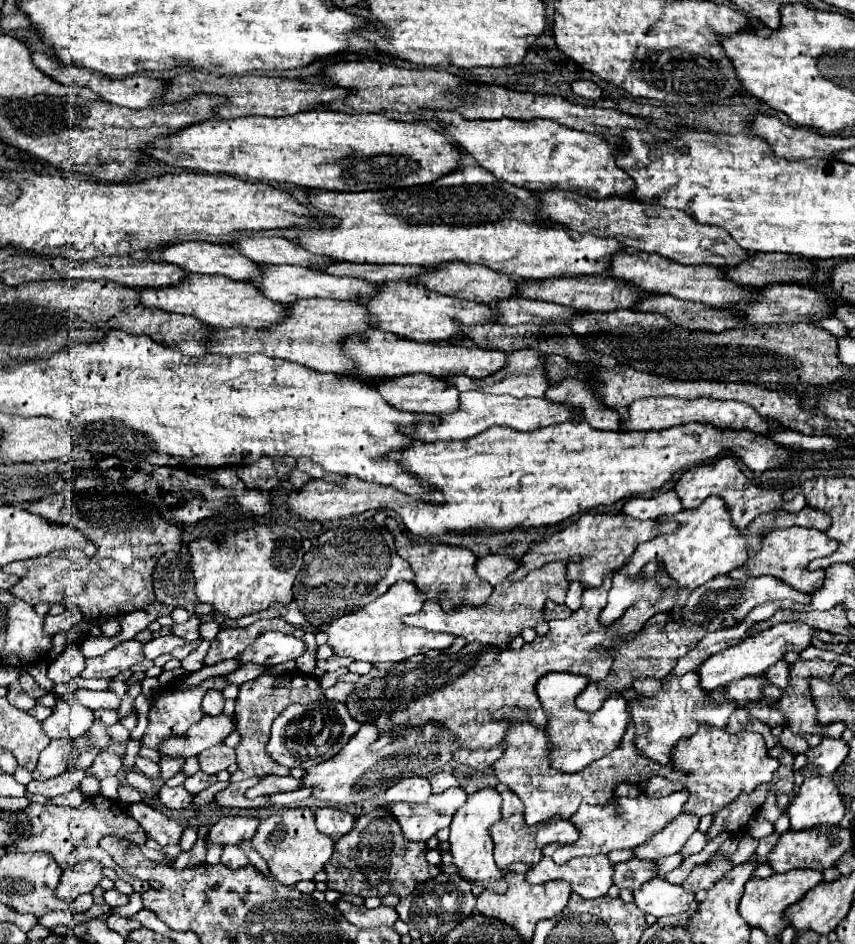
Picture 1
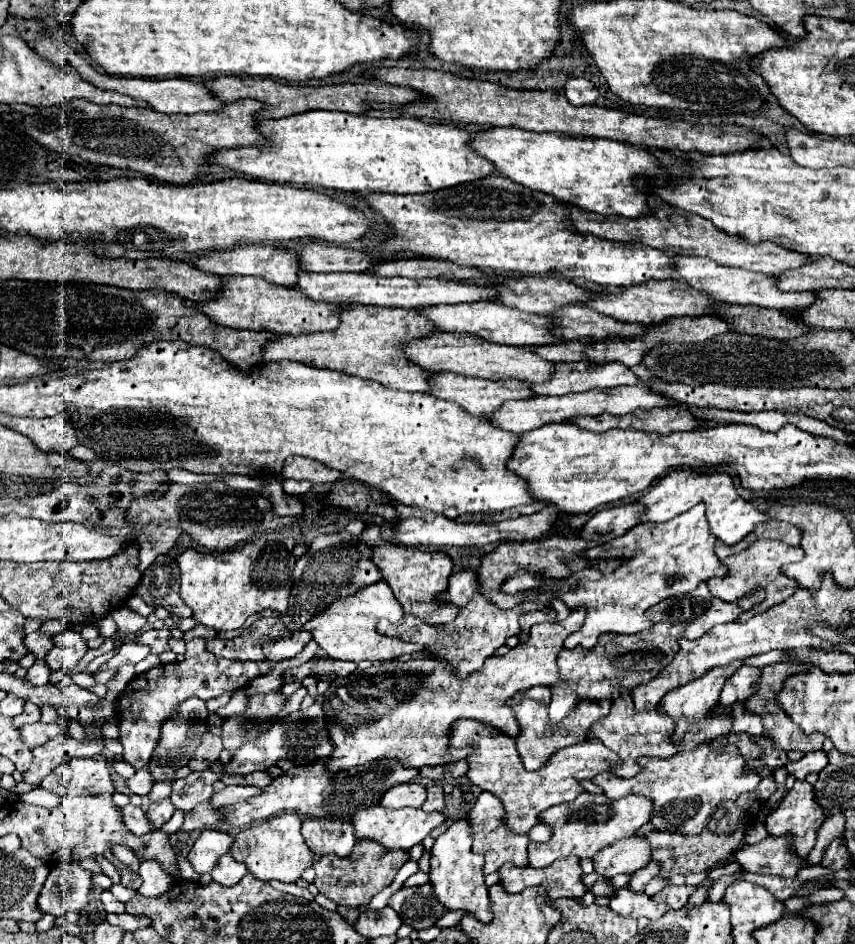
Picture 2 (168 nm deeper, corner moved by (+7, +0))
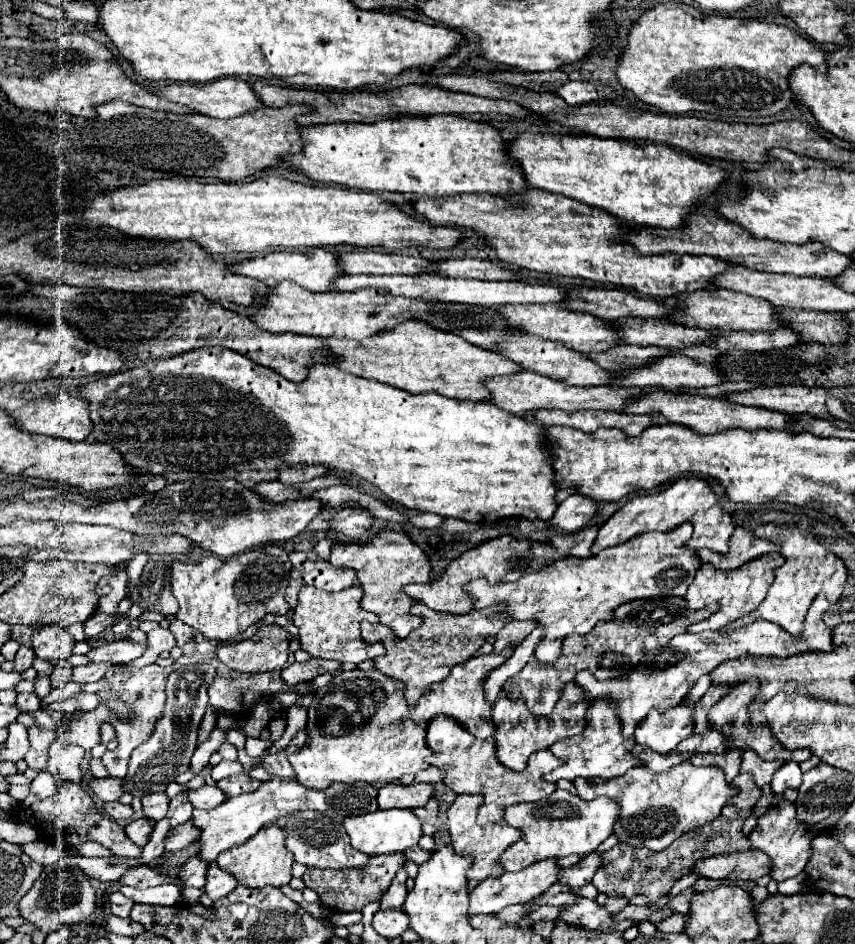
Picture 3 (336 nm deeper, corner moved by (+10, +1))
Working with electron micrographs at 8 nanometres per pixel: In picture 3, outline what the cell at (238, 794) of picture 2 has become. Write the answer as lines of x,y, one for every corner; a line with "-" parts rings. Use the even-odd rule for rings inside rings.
201,786
197,790
189,790
187,792
187,800
201,810
209,810
209,808
217,808
217,804
225,802
225,794
217,788
217,786

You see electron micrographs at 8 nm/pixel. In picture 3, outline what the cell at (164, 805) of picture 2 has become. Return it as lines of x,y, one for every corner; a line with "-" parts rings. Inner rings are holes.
137,818
137,820
133,820
133,822
129,822
129,824
125,826
127,836
129,836
139,848
143,848
143,846
149,842
151,830
153,830
153,826
151,826
151,820
149,820
149,818

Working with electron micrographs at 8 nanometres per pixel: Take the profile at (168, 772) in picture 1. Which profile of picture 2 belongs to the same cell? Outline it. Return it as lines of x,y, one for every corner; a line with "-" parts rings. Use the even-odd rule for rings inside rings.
144,767
144,769
136,771
136,775
128,781
128,785
130,785
130,793
134,793
134,795
148,795
152,785
154,785
154,777
152,777
150,769

